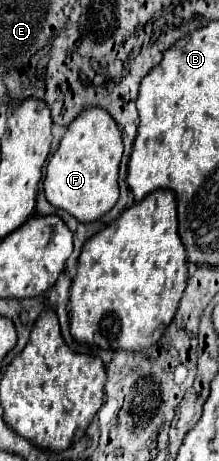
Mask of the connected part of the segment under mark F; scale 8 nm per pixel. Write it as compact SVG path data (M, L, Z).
M90 107L68 125L58 151L46 167L44 193L50 205L64 209L82 223L90 223L108 213L118 201L118 167L122 159L122 133L112 115L100 107Z

